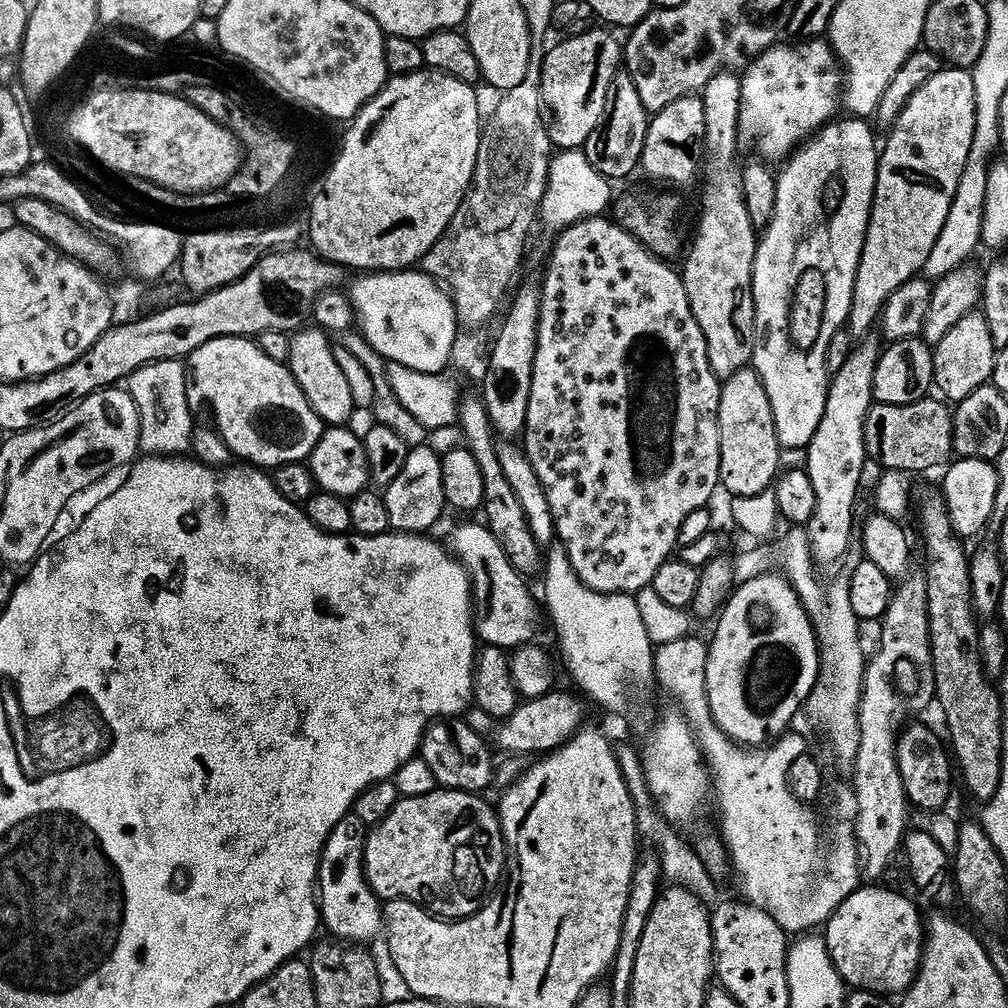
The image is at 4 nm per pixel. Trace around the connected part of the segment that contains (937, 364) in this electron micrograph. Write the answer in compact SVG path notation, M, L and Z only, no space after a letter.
M983 311L970 312L950 329L940 344L935 345L932 353L935 387L941 388L949 397L944 396L949 401L953 400L952 402L970 398L974 390L985 387L993 379L997 353L998 349Z

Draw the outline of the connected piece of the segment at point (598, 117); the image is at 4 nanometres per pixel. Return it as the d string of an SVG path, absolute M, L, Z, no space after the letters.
M588 31L580 36L569 35L564 38L556 50L546 53L543 60L543 73L540 86L547 107L552 107L556 115L556 132L551 133L550 140L557 149L583 149L588 141L595 137L604 123L610 107L610 97L618 75L618 67L622 64L622 44L611 40L604 32Z

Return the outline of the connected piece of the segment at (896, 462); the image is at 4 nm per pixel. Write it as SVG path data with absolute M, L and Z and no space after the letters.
M929 396L906 406L873 405L865 428L869 457L884 464L885 469L909 474L938 467L944 458L953 455L955 445L954 414L951 407L942 402Z

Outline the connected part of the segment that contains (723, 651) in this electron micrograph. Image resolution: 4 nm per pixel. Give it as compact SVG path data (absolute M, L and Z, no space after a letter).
M780 574L774 575L747 580L733 591L731 599L719 613L720 625L716 628L716 637L710 640L706 668L712 716L735 743L752 750L760 750L779 741L793 727L792 719L803 710L804 703L811 698L820 680L820 644L812 629L813 617L792 587L792 581Z

